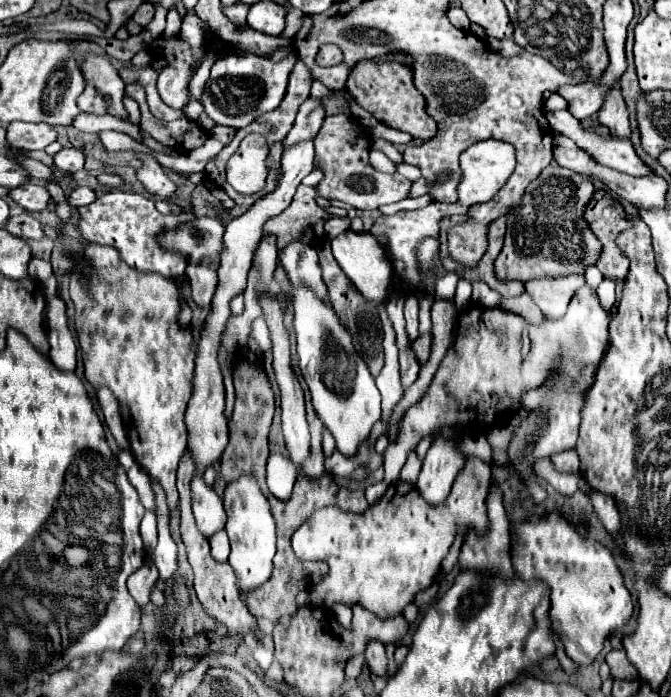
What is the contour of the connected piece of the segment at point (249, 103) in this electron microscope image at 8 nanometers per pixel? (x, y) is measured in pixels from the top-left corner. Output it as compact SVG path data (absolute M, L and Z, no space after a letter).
M228 48L224 50L222 56L214 62L210 70L210 80L206 82L206 90L202 92L202 106L204 112L216 122L224 126L234 126L234 128L244 128L252 124L258 116L272 112L280 106L284 94L286 94L286 84L288 84L288 74L296 62L296 54L290 52L288 58L284 58L278 64L272 64L266 58L260 58L256 54L238 50L238 48Z

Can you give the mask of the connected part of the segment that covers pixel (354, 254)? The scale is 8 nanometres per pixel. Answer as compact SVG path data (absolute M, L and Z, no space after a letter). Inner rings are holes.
M346 230L332 238L332 254L352 284L360 290L360 294L372 302L384 302L392 292L392 264L386 258L386 250L380 248L378 240L368 232L352 232Z

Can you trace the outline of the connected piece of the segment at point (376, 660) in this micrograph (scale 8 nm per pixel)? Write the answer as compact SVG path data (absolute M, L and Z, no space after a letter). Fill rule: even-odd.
M368 640L366 642L366 650L364 650L366 662L372 668L374 674L382 676L386 672L386 652L384 652L384 644L380 640Z

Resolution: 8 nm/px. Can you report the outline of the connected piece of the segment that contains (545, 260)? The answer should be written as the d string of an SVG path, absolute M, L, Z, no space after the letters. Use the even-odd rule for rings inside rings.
M552 162L544 174L540 174L540 178L528 186L522 204L508 214L506 242L496 258L496 278L502 282L526 282L534 276L564 276L572 272L584 274L584 270L596 262L602 250L598 238L588 230L588 224L582 218L584 206L588 204L592 192L594 184L590 178Z

